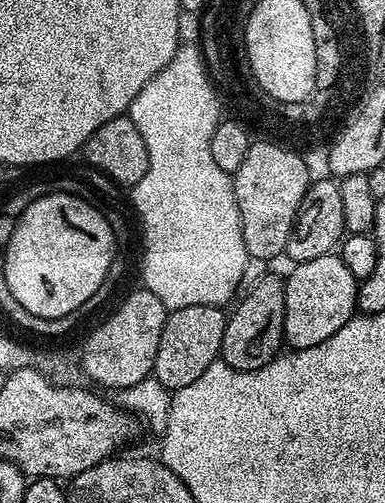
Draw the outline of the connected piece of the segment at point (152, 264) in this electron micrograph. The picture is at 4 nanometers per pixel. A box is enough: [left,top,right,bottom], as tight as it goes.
[127,43,249,311]

